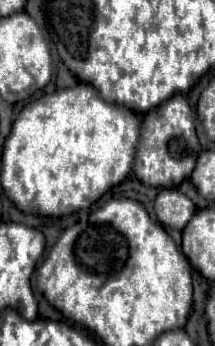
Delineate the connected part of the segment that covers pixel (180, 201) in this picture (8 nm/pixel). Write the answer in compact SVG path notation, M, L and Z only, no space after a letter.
M161 189L157 199L155 199L155 215L157 219L167 225L167 227L175 227L175 229L183 229L189 219L195 213L195 205L193 201L183 195L177 189Z

